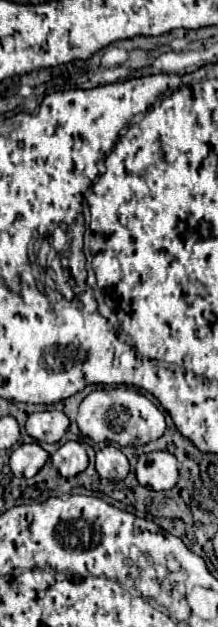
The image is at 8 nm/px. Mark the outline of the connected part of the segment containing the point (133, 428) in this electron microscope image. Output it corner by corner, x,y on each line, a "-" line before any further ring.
126,387
94,389
80,403
76,423
80,427
80,433
90,437
94,443
114,441
118,445
134,445
134,447
160,439
166,429
162,411
148,397
144,397
142,393
134,389
126,389

